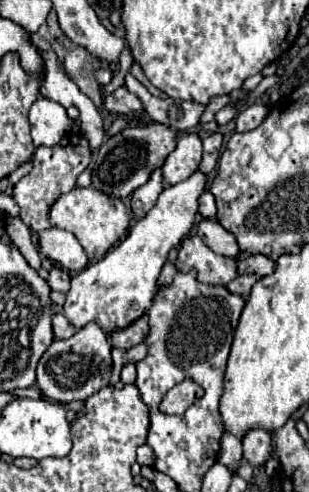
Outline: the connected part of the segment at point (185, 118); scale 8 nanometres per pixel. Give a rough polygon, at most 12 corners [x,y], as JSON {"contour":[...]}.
{"contour":[[131,73],[125,87],[149,119],[177,133],[203,115],[195,101],[153,97]]}

